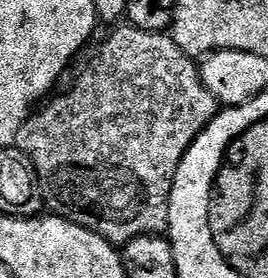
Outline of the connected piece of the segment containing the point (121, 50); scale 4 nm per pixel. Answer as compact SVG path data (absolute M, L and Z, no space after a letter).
M130 24L120 25L111 31L113 32L104 40L99 55L88 64L87 71L76 80L71 94L63 94L60 98L52 97L46 105L39 108L44 108L44 110L36 109L31 117L25 120L25 124L19 130L17 146L25 156L29 156L31 167L35 170L35 177L39 184L39 192L43 195L46 209L52 215L68 218L70 222L81 228L89 228L89 232L97 232L97 236L101 236L112 246L122 248L126 242L137 236L162 235L166 231L169 220L169 200L171 199L173 180L177 176L177 168L181 164L185 152L195 143L199 133L215 119L215 115L219 113L221 107L219 101L203 87L198 65L188 54L183 54L181 48L177 48L170 33L145 32Z

